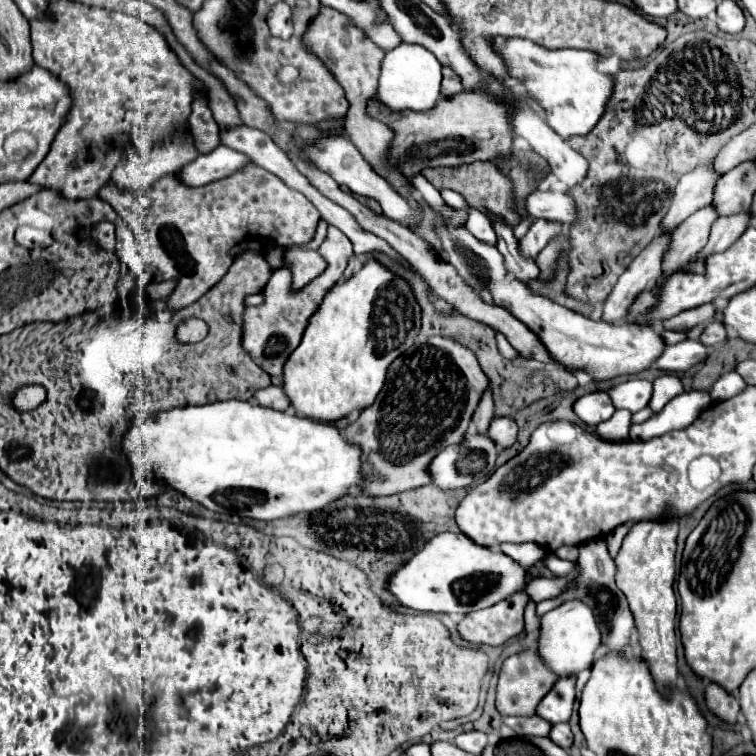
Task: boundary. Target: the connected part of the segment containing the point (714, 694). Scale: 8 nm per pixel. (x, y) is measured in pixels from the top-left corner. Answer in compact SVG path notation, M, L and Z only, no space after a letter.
M708 683L708 687L706 687L706 703L724 721L728 721L728 723L736 721L736 715L738 715L738 709L740 709L738 699L736 699L734 693L728 693L722 685Z

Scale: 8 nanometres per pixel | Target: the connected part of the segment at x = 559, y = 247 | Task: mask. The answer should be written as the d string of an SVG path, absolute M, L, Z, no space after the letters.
M564 235L558 237L558 241L550 241L542 253L536 257L538 261L538 267L540 267L540 279L550 279L552 277L552 271L556 267L556 257L560 251L566 251L568 249L568 239Z

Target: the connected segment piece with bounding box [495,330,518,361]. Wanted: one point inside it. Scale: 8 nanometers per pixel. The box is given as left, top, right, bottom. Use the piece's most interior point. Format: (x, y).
(507, 351)

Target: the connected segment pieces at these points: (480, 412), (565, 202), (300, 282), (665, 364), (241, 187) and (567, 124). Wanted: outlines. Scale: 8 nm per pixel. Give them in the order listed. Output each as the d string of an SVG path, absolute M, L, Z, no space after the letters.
M488 385L488 393L480 399L480 405L476 407L476 413L472 417L476 423L476 431L486 433L492 417L494 417L494 401L492 401L492 387Z
M532 191L524 201L526 211L532 217L542 219L556 219L562 221L566 227L576 221L574 215L574 201L566 193L554 193L554 191Z
M286 251L286 265L292 267L294 289L304 287L326 269L326 261L316 251Z
M686 339L682 343L668 345L662 357L654 363L654 367L662 371L688 371L694 365L702 363L708 355L710 355L710 349L706 345L694 339Z
M248 165L230 177L202 187L188 187L174 179L174 173L164 175L152 189L144 191L124 191L106 181L98 197L120 213L138 235L138 241L148 245L154 281L180 279L168 299L154 301L154 309L182 309L192 305L192 301L200 299L226 275L234 257L250 249L252 243L258 253L266 253L278 245L306 243L314 237L320 221L320 213L302 193L288 189L284 181L258 165Z
M494 37L492 47L504 59L508 75L522 81L528 99L544 111L548 125L560 137L568 139L570 135L584 135L596 125L612 93L612 77L596 69L596 53L578 49L544 49L520 37Z

